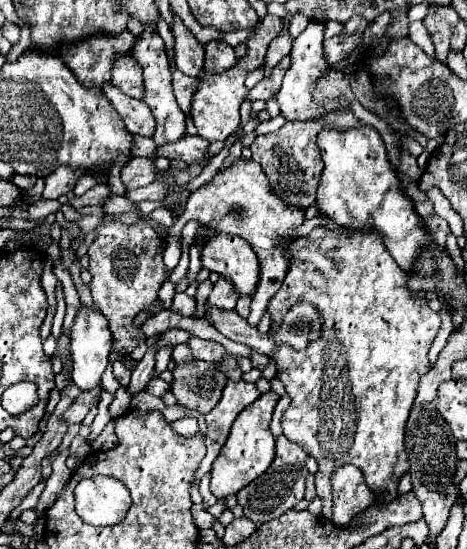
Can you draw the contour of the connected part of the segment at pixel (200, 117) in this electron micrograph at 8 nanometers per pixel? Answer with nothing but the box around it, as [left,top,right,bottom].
[192,16,282,142]

